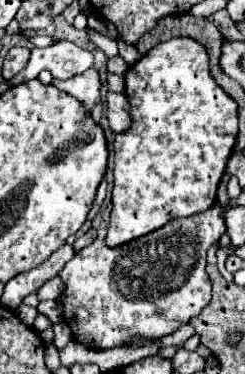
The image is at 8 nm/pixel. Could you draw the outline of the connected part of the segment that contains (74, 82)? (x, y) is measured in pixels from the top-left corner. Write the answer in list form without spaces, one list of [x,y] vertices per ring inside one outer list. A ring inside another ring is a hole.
[[[89,68],[83,74],[77,74],[69,80],[61,80],[61,82],[53,82],[59,90],[75,96],[77,100],[81,100],[87,108],[87,112],[99,122],[103,116],[103,106],[101,106],[101,76],[97,72],[97,68]]]

